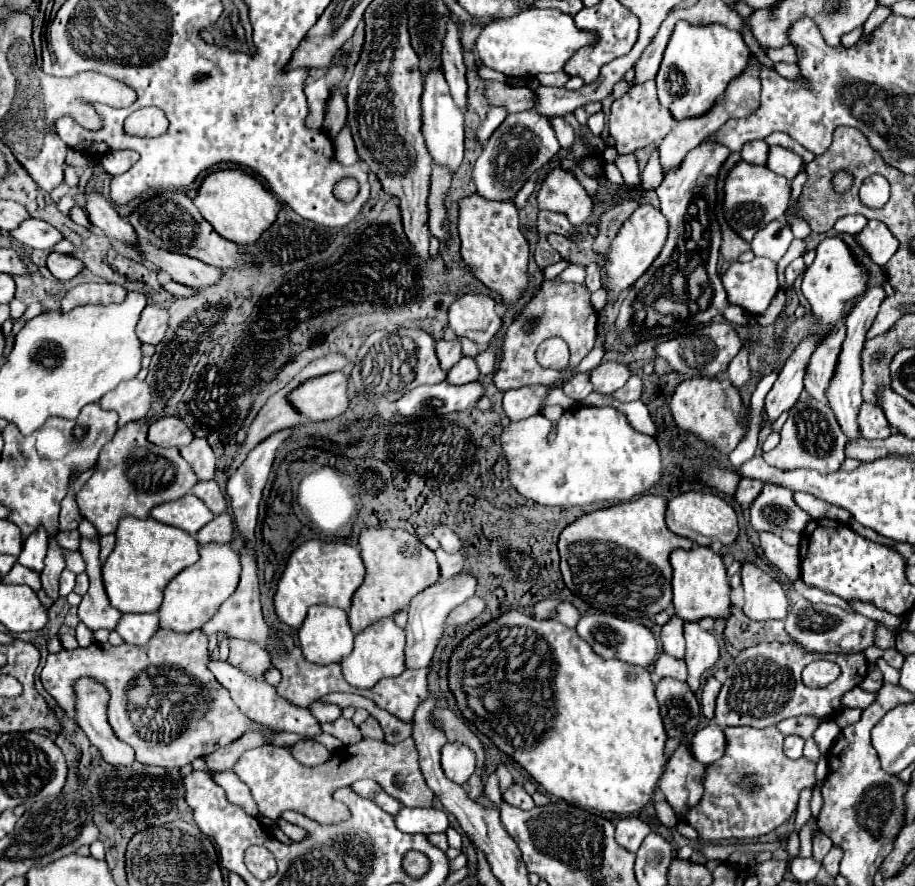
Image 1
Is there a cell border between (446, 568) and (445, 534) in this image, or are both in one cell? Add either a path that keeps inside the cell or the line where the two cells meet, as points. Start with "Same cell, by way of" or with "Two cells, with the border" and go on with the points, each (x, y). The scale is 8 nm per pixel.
Two cells, with the border (441, 548), (443, 548), (447, 553), (450, 554), (457, 554), (458, 552), (463, 551)

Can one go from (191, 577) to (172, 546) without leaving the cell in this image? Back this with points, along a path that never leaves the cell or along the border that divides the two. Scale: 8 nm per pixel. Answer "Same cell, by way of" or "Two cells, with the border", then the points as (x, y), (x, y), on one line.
Two cells, with the border (158, 613), (164, 601), (164, 592), (167, 585), (179, 573), (182, 573), (183, 569), (199, 561), (200, 546)

